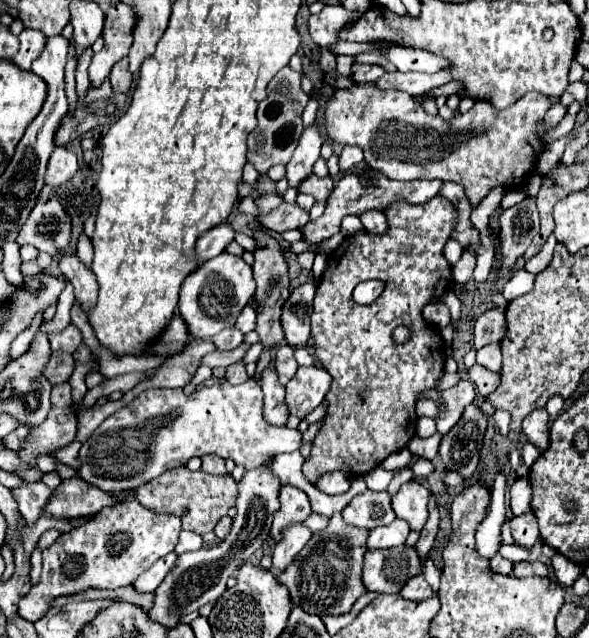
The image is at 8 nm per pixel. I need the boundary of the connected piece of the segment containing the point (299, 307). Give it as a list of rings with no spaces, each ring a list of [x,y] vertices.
[[[314,281],[300,285],[282,309],[282,327],[286,339],[292,347],[302,347],[310,339],[310,315],[312,315],[312,299],[316,293]]]

